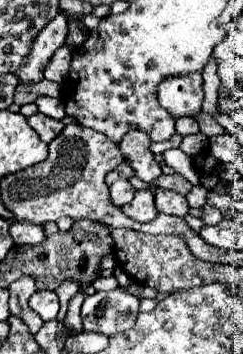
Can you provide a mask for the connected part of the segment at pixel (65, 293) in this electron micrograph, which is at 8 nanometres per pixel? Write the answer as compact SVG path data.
M76 280L64 281L56 290L60 302L60 311L57 320L63 321L68 310L69 301L79 291L79 283Z

